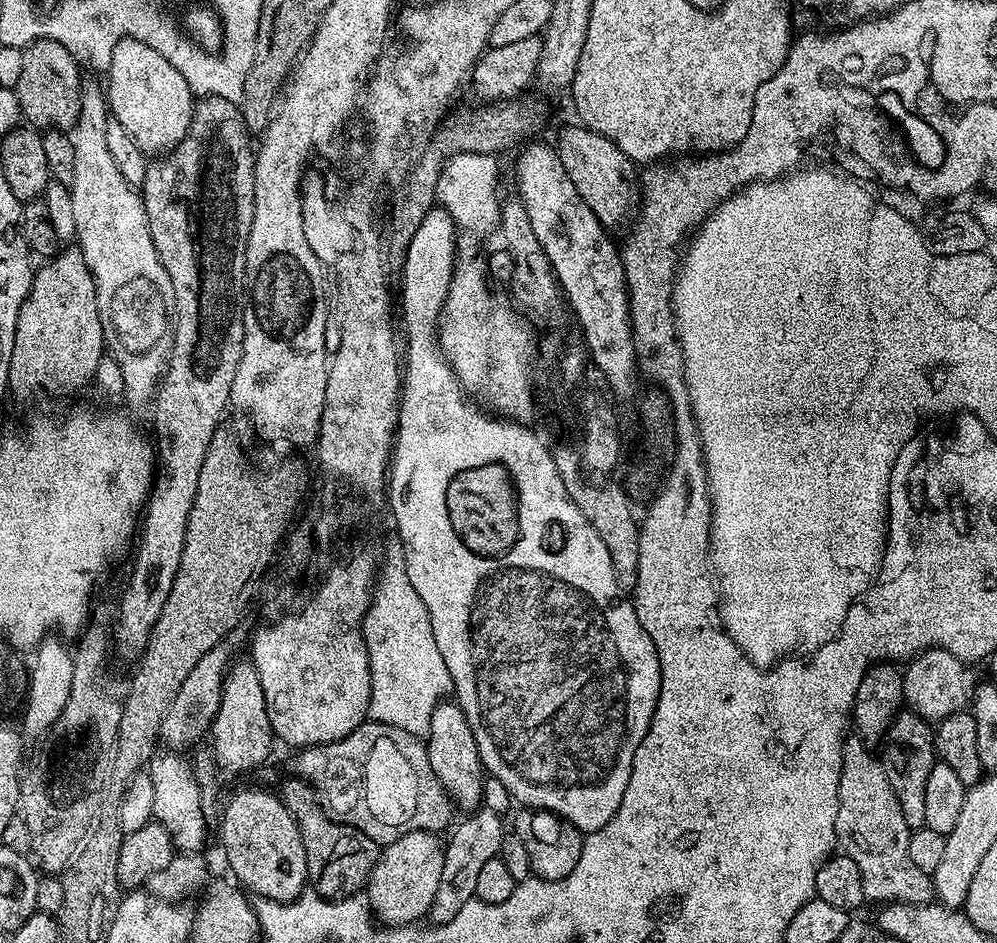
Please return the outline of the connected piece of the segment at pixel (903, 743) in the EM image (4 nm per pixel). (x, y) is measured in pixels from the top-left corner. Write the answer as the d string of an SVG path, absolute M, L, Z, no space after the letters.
M901 710L883 738L882 750L886 778L890 778L890 786L894 786L894 798L898 798L898 806L902 806L902 818L906 818L913 830L924 827L926 778L930 778L930 770L938 762L933 725L916 712Z

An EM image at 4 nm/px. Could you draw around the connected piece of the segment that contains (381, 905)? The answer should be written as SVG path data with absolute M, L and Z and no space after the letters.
M407 832L393 844L383 845L380 857L366 885L366 895L372 904L375 919L384 926L412 926L432 911L438 881L442 879L444 844L435 832Z

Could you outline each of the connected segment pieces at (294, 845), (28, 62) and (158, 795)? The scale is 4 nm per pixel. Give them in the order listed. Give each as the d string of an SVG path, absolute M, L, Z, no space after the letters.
M244 788L234 793L220 820L220 844L229 870L236 875L235 883L249 893L252 891L253 897L288 904L305 892L308 867L302 834L275 791Z
M38 39L22 51L22 67L14 89L20 104L23 119L40 130L75 127L80 113L80 89L82 79L78 60L60 42L54 39Z
M176 750L157 751L146 765L150 782L154 782L154 814L153 821L166 826L166 834L170 834L172 847L180 854L196 854L208 840L209 813L200 801L200 787L191 763L183 760Z

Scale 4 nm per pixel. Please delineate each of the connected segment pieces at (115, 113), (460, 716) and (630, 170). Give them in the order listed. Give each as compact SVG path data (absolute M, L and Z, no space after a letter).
M122 38L112 48L112 61L106 70L106 103L110 116L121 123L148 158L167 154L186 134L192 121L194 95L185 78L146 42Z
M441 702L430 715L430 728L426 737L426 747L430 758L430 770L448 793L457 809L476 810L484 798L486 773L478 754L478 742L474 742L474 730L466 722L466 714L455 702Z
M583 126L575 127L564 128L560 132L560 161L566 174L570 174L570 182L574 182L578 194L582 194L582 202L586 202L586 206L590 206L594 212L594 218L598 218L606 229L614 230L628 215L631 217L641 203L642 184L638 179L637 165L622 154L622 150L618 150L610 138Z

